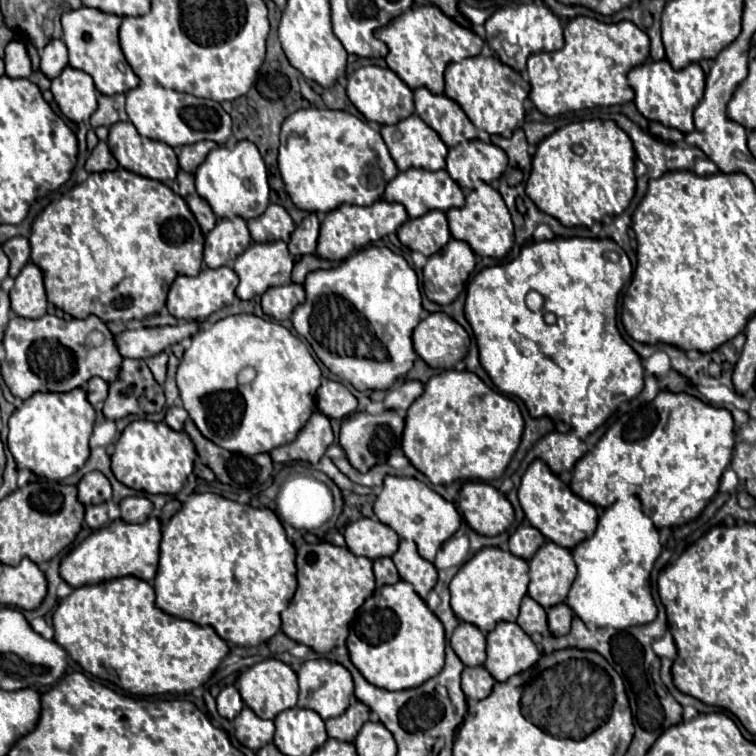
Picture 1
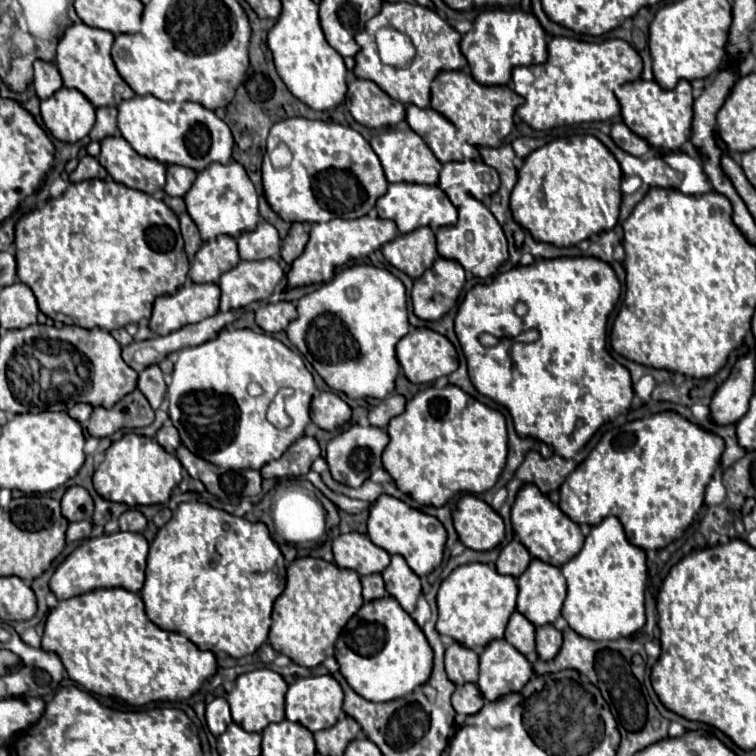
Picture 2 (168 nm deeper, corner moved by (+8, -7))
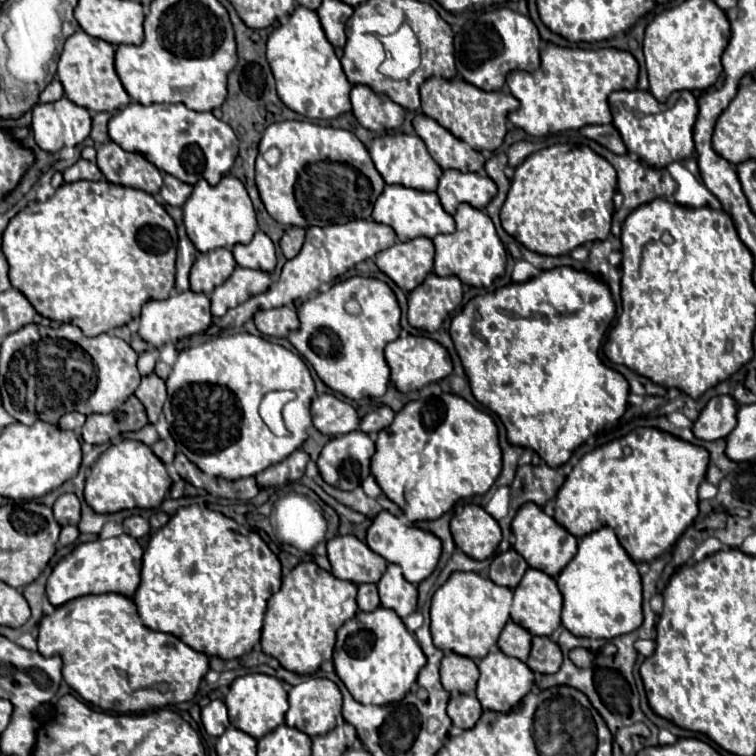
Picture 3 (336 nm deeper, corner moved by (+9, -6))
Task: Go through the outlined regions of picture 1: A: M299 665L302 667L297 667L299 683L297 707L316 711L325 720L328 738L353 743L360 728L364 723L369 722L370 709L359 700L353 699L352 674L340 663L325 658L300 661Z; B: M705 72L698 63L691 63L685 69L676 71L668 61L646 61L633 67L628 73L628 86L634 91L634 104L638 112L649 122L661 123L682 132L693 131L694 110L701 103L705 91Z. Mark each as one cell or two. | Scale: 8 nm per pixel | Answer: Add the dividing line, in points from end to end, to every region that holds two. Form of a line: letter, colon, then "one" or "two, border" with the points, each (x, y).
A: two, border (352, 698), (348, 706), (339, 715), (325, 720)
B: one

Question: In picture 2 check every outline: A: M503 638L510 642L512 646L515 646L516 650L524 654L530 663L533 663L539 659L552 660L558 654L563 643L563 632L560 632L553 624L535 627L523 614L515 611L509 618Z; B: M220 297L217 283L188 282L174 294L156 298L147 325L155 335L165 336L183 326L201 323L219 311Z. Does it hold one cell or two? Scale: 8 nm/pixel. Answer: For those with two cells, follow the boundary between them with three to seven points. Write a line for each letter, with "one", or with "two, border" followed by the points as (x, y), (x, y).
A: two, border (535, 627), (535, 649), (539, 658)
B: one

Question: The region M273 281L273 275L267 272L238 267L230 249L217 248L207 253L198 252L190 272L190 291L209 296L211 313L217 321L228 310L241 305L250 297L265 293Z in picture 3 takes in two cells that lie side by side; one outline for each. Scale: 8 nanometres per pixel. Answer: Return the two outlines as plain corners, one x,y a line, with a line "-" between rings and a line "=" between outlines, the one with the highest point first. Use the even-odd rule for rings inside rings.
217,248
207,253
198,252
190,272
190,291
210,293
233,274
237,262
230,249
=
238,267
222,285
210,293
210,308
215,321
254,295
265,293
274,281
273,275
254,269

